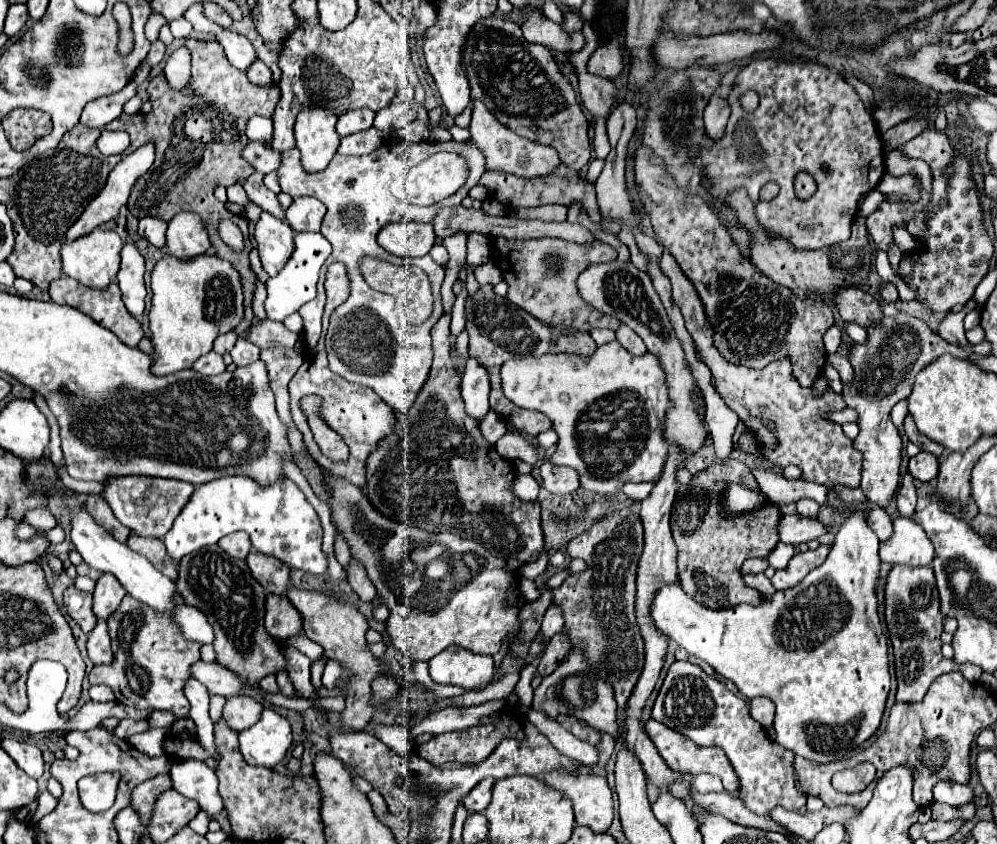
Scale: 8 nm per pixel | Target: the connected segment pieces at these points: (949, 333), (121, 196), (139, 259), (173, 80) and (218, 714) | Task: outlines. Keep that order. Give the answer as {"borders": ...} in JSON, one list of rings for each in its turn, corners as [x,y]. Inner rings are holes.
{"borders":[[[[962,309],[962,311],[950,311],[948,313],[948,317],[940,323],[940,327],[938,327],[938,333],[940,333],[940,337],[944,339],[944,341],[948,341],[948,343],[952,343],[952,345],[964,345],[964,347],[970,347],[970,343],[966,341],[966,337],[964,337],[964,327],[962,327],[962,319],[964,319],[964,315],[966,315],[966,311]]],[[[146,143],[146,145],[138,147],[134,153],[126,155],[126,157],[112,169],[112,173],[110,173],[110,177],[108,177],[104,189],[98,193],[98,197],[90,201],[90,205],[84,209],[84,213],[78,217],[78,221],[68,229],[64,241],[72,241],[72,239],[78,239],[78,237],[84,237],[84,235],[88,235],[90,231],[94,231],[94,227],[100,227],[102,223],[114,219],[114,217],[118,215],[120,207],[126,205],[132,185],[136,183],[136,179],[138,179],[144,171],[150,169],[152,161],[154,161],[154,145],[152,145],[152,143]]],[[[124,243],[122,247],[122,265],[118,271],[118,285],[122,289],[122,299],[128,311],[134,317],[140,317],[144,311],[144,257],[140,255],[134,243]]],[[[178,47],[170,55],[170,59],[166,61],[166,67],[164,67],[164,77],[172,89],[176,89],[176,91],[186,89],[188,81],[192,79],[192,75],[190,75],[190,53],[186,47]]],[[[218,695],[210,699],[210,717],[212,717],[214,723],[218,723],[218,721],[222,719],[222,707],[224,707],[224,701],[226,701],[226,699],[224,699],[224,697],[218,697]]]]}

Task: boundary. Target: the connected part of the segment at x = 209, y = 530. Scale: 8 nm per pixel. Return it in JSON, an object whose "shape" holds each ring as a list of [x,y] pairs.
{"shape":[[[244,475],[220,477],[198,485],[180,517],[176,517],[172,529],[164,535],[164,545],[168,555],[174,561],[180,561],[184,555],[204,545],[218,543],[224,535],[232,533],[232,529],[246,531],[254,551],[270,557],[274,555],[292,569],[310,575],[328,573],[328,555],[322,551],[320,517],[298,485],[288,477],[278,477],[278,481],[266,487]]]}

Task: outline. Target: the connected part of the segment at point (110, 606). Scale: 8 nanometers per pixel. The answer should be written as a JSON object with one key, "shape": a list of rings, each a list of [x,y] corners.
{"shape":[[[102,573],[94,589],[94,613],[98,619],[108,619],[122,603],[126,591],[112,573]]]}

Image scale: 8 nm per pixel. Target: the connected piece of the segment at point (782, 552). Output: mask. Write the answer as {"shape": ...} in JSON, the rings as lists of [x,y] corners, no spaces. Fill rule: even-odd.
{"shape":[[[780,543],[780,545],[776,545],[776,549],[770,553],[768,563],[770,563],[770,567],[781,568],[782,564],[790,561],[790,557],[792,557],[792,555],[794,555],[794,545]]]}

